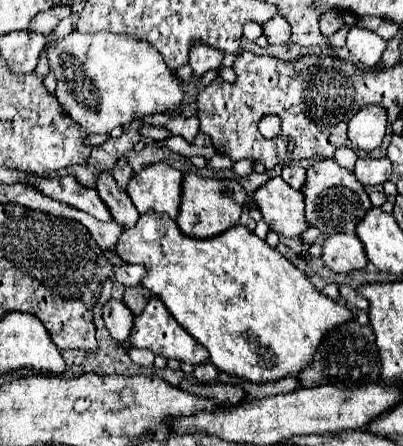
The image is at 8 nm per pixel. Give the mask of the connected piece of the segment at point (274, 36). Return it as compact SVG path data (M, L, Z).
M274 16L268 22L262 24L264 28L264 36L268 38L268 44L284 44L290 38L290 24L286 24L286 20L282 16Z

